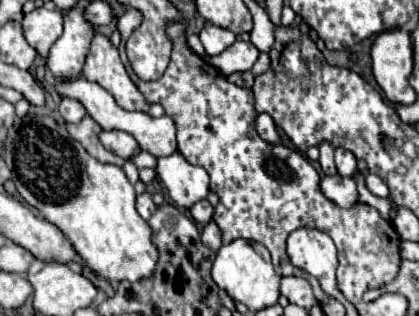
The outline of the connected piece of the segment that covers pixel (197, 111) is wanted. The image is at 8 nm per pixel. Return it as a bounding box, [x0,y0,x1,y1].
[119,19,399,299]

